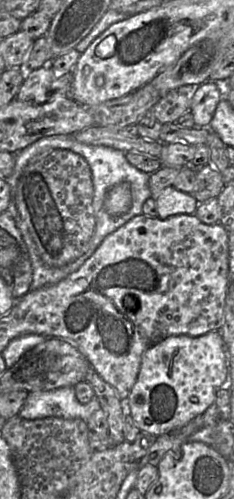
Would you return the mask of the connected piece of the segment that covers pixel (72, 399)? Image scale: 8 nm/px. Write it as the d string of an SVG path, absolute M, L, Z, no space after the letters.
M65 386L49 391L30 392L18 415L28 420L57 417L87 421L100 408L96 395L90 402L82 404L76 398L74 386Z

